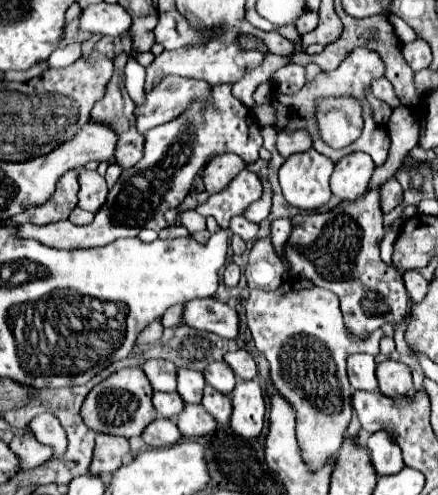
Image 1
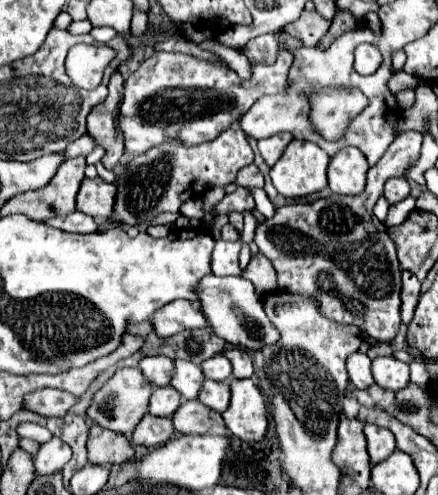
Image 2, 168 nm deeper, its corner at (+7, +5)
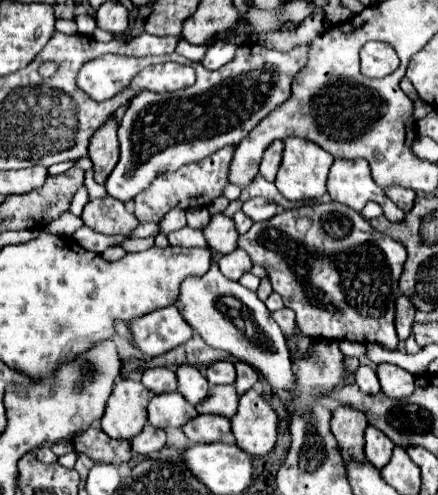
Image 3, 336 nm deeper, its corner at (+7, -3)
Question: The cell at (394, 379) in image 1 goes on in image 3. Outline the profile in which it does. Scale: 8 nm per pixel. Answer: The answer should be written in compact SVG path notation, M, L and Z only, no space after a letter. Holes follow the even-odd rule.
M380 364L378 366L378 380L382 384L382 392L396 400L406 398L414 392L414 376L400 366L394 364Z

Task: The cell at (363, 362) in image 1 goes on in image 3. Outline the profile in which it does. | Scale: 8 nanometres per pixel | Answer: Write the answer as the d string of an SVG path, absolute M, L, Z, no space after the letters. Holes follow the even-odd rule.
M360 364L354 376L356 376L356 384L360 386L360 390L364 394L378 394L380 392L380 382L378 382L378 376L376 376L374 368Z

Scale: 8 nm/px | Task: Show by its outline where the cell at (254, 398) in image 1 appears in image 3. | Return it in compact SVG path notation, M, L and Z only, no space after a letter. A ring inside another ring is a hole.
M254 390L240 396L240 406L232 418L236 444L250 456L266 456L276 446L278 416L274 408Z

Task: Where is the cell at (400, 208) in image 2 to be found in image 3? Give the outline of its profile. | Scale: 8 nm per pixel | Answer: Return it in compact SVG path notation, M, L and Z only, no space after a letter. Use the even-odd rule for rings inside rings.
M334 160L328 174L328 194L334 202L354 208L356 212L360 212L368 200L374 200L391 222L401 222L405 216L372 180L366 160Z

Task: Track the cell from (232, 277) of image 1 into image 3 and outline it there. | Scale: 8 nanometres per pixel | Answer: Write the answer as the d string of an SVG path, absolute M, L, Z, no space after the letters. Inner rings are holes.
M234 250L234 252L226 254L226 256L222 256L220 262L218 262L218 266L220 266L220 272L222 272L226 278L230 278L230 280L240 280L242 274L250 272L250 268L252 268L254 264L252 264L250 256L248 256L244 250Z

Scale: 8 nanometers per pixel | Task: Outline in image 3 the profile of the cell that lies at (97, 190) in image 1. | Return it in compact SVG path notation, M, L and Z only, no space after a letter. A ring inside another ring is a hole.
M110 196L90 200L82 212L82 220L88 228L106 236L130 236L132 230L140 224L136 216L124 208L124 202L112 200Z

